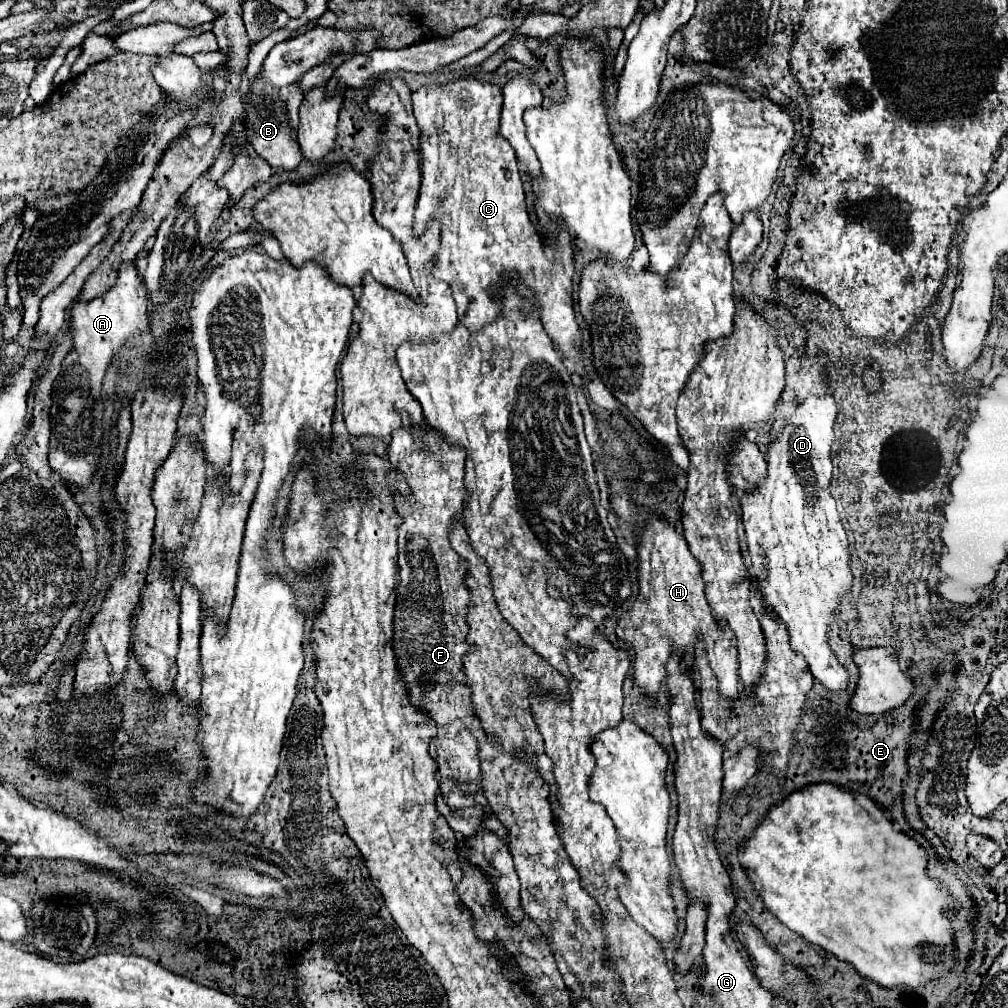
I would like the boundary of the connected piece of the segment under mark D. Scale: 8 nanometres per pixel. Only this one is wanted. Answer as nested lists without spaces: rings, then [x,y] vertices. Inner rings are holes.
[[[823,392],[817,396],[809,396],[803,400],[795,414],[787,420],[785,430],[771,440],[765,450],[767,462],[767,476],[757,482],[747,494],[743,496],[743,526],[747,538],[747,550],[751,558],[751,572],[757,580],[757,590],[763,594],[765,602],[775,610],[775,614],[785,622],[791,648],[799,650],[807,664],[809,672],[829,690],[841,692],[849,682],[847,670],[839,664],[831,648],[827,646],[827,630],[831,620],[837,616],[837,604],[841,596],[851,588],[853,574],[851,574],[851,560],[847,550],[847,534],[843,530],[837,504],[831,498],[829,484],[833,474],[831,464],[831,442],[833,442],[833,422],[837,418],[837,406],[831,392]]]

